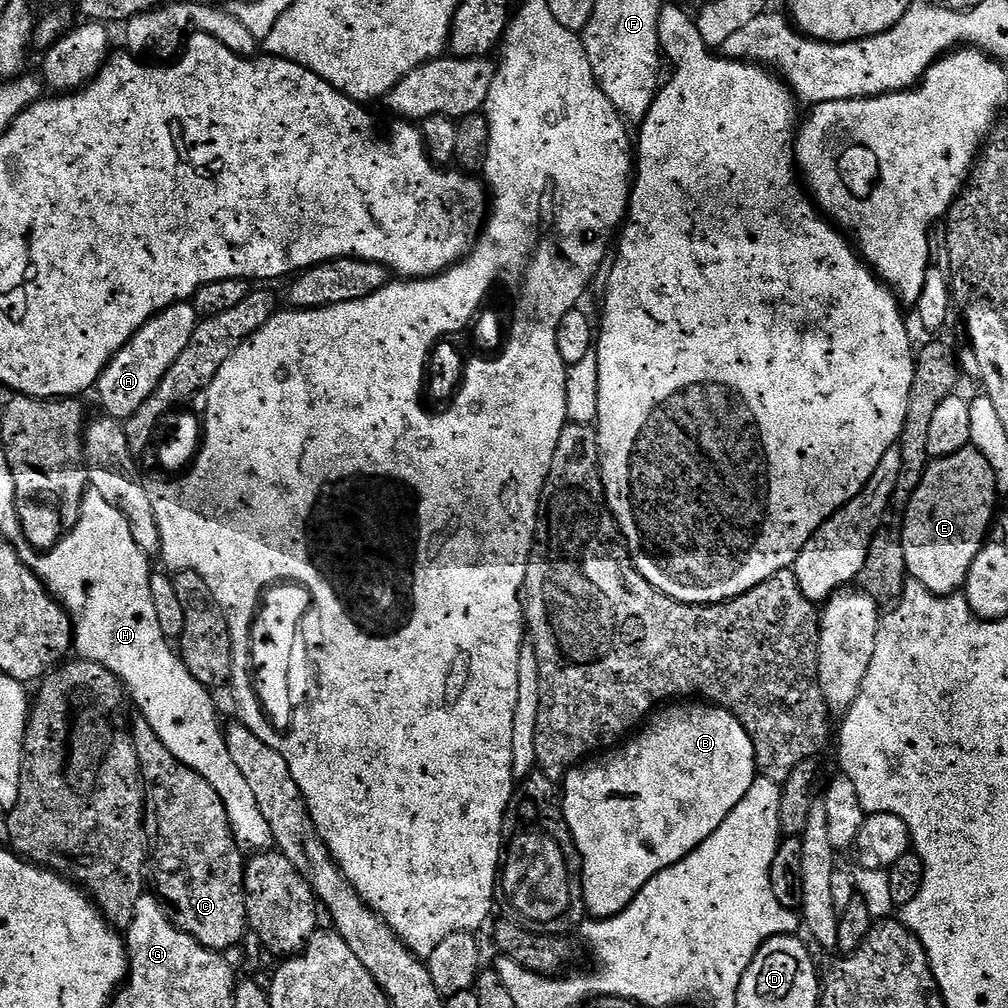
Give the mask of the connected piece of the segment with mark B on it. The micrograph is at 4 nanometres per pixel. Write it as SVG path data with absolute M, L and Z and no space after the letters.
M676 702L671 706L661 707L651 717L647 727L637 731L627 743L617 747L611 754L601 755L600 758L601 760L597 764L592 764L589 768L584 768L585 766L569 768L562 781L564 817L570 826L570 834L574 838L580 861L584 867L582 904L585 904L592 911L589 913L596 918L616 916L622 910L626 910L626 906L630 906L630 902L634 902L638 890L642 890L642 886L646 886L646 882L650 882L650 878L654 878L662 870L682 862L682 858L686 858L699 844L706 842L706 838L710 838L722 826L727 815L738 806L738 802L742 798L746 797L746 792L750 790L751 784L758 777L752 739L750 734L746 734L742 722L738 722L738 718L734 718L734 714L730 714L726 709L715 707L707 702Z

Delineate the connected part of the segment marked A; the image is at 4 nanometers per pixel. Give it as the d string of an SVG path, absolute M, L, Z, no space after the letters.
M191 303L175 304L160 312L152 320L147 320L134 338L130 340L108 363L106 370L96 381L95 391L100 392L100 404L103 411L113 420L126 421L152 394L162 378L174 362L178 362L178 354L186 350L190 338L194 338L194 330L198 317Z

